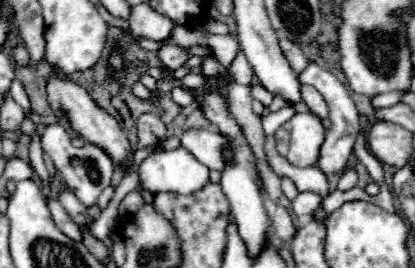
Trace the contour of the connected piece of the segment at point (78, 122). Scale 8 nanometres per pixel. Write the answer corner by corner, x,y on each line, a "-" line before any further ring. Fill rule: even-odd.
50,78
48,82
48,100
50,100
50,106
54,110
62,110
72,128
90,144
96,144
100,146
116,164
120,164
122,168
132,160
132,148
130,148
130,142
128,138
124,136
124,132
120,130
118,122
106,114
102,108
96,106
96,102
90,98
90,94
86,90
82,90
78,84
74,82
68,82
68,80
58,80
58,78

